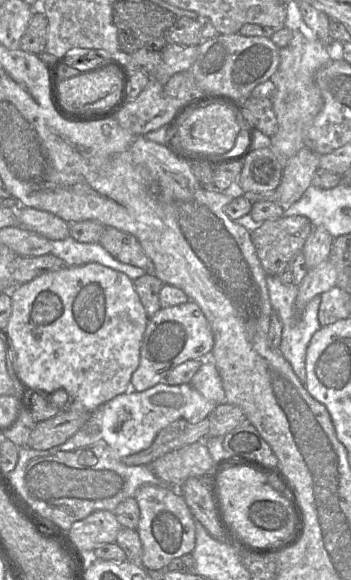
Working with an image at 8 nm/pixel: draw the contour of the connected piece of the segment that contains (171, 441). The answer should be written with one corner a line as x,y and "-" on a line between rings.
208,417
198,424
191,424
185,419
176,420
158,433
149,448
124,457
122,462
127,466
148,465
167,453
198,441
204,441
209,427

